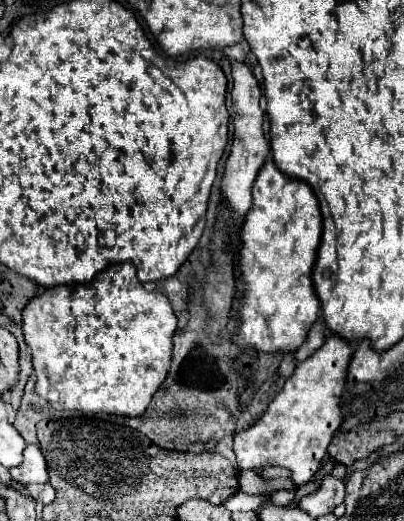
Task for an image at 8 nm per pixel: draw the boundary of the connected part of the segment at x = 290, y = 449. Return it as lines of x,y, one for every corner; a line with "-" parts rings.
331,334
313,356
297,364
293,376
271,400
259,422
235,434
233,450
239,468
281,466
291,472
291,480
297,486
303,486
317,474
327,454
327,446
341,424
339,398
345,388
347,362
351,360
351,354
353,348
345,340

